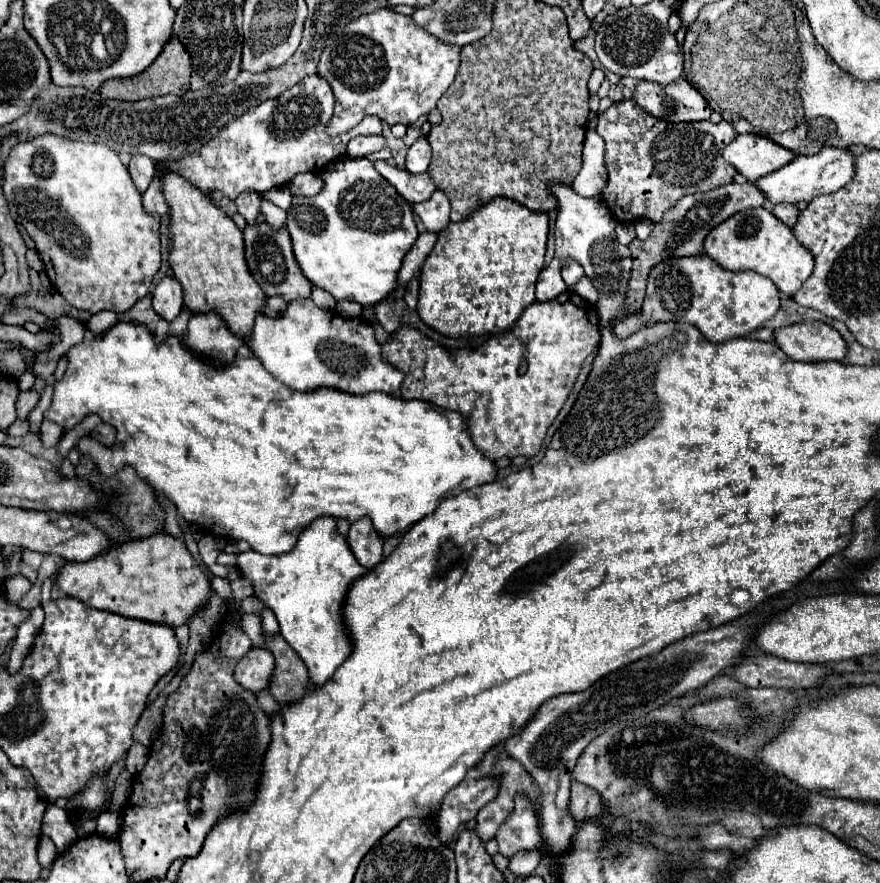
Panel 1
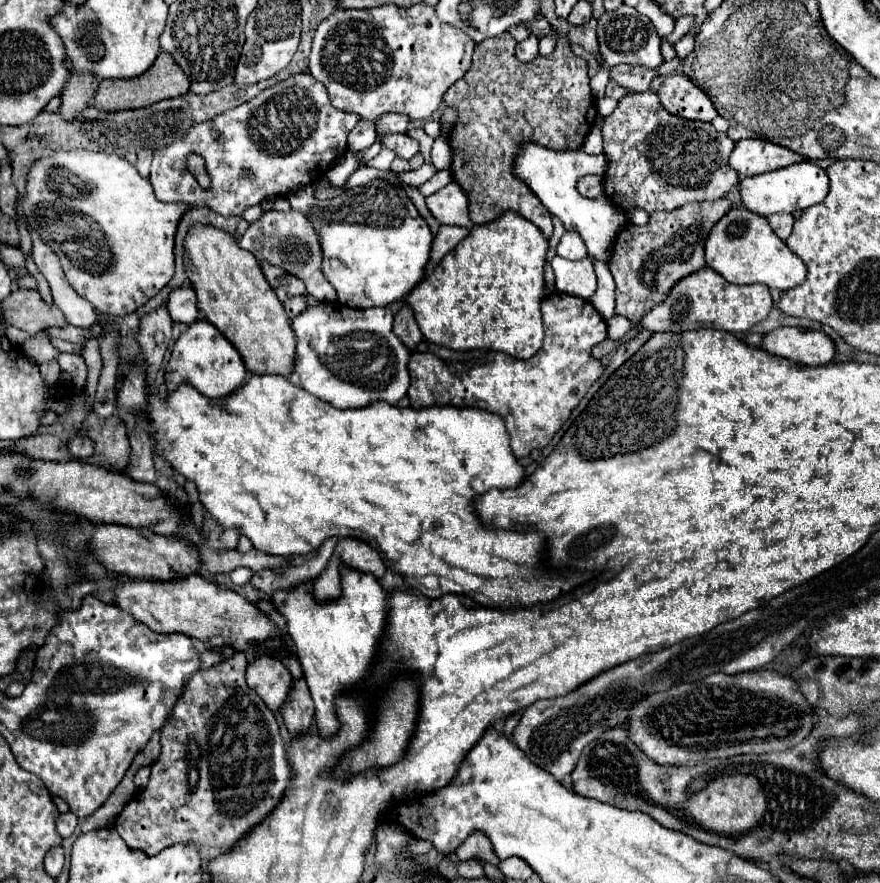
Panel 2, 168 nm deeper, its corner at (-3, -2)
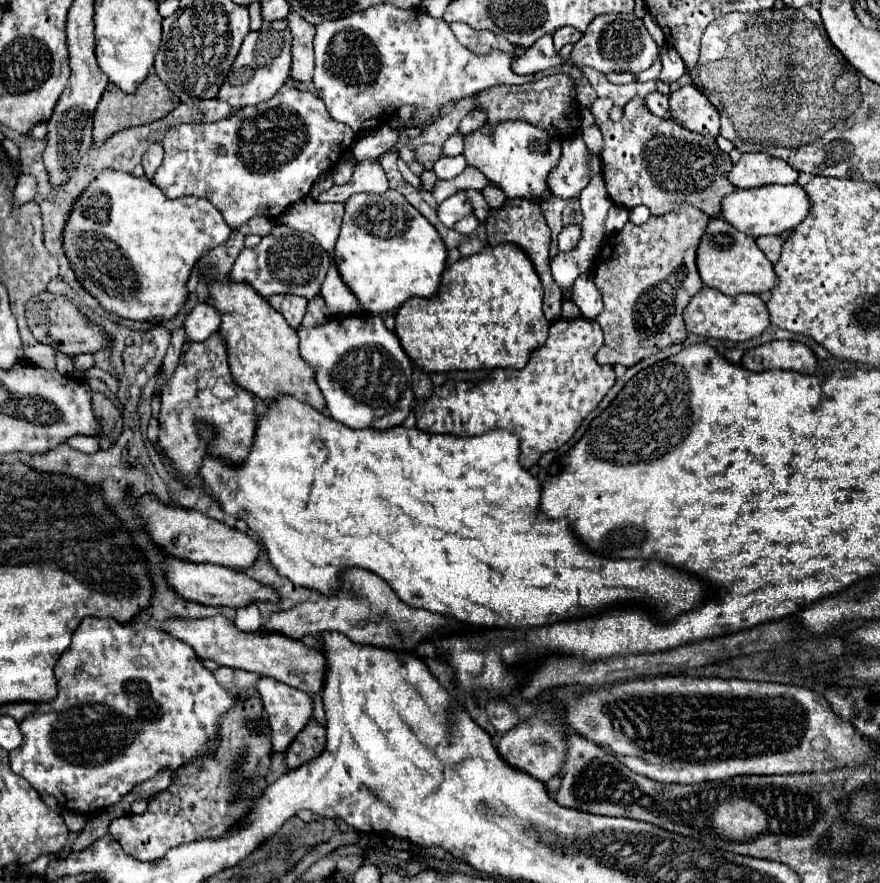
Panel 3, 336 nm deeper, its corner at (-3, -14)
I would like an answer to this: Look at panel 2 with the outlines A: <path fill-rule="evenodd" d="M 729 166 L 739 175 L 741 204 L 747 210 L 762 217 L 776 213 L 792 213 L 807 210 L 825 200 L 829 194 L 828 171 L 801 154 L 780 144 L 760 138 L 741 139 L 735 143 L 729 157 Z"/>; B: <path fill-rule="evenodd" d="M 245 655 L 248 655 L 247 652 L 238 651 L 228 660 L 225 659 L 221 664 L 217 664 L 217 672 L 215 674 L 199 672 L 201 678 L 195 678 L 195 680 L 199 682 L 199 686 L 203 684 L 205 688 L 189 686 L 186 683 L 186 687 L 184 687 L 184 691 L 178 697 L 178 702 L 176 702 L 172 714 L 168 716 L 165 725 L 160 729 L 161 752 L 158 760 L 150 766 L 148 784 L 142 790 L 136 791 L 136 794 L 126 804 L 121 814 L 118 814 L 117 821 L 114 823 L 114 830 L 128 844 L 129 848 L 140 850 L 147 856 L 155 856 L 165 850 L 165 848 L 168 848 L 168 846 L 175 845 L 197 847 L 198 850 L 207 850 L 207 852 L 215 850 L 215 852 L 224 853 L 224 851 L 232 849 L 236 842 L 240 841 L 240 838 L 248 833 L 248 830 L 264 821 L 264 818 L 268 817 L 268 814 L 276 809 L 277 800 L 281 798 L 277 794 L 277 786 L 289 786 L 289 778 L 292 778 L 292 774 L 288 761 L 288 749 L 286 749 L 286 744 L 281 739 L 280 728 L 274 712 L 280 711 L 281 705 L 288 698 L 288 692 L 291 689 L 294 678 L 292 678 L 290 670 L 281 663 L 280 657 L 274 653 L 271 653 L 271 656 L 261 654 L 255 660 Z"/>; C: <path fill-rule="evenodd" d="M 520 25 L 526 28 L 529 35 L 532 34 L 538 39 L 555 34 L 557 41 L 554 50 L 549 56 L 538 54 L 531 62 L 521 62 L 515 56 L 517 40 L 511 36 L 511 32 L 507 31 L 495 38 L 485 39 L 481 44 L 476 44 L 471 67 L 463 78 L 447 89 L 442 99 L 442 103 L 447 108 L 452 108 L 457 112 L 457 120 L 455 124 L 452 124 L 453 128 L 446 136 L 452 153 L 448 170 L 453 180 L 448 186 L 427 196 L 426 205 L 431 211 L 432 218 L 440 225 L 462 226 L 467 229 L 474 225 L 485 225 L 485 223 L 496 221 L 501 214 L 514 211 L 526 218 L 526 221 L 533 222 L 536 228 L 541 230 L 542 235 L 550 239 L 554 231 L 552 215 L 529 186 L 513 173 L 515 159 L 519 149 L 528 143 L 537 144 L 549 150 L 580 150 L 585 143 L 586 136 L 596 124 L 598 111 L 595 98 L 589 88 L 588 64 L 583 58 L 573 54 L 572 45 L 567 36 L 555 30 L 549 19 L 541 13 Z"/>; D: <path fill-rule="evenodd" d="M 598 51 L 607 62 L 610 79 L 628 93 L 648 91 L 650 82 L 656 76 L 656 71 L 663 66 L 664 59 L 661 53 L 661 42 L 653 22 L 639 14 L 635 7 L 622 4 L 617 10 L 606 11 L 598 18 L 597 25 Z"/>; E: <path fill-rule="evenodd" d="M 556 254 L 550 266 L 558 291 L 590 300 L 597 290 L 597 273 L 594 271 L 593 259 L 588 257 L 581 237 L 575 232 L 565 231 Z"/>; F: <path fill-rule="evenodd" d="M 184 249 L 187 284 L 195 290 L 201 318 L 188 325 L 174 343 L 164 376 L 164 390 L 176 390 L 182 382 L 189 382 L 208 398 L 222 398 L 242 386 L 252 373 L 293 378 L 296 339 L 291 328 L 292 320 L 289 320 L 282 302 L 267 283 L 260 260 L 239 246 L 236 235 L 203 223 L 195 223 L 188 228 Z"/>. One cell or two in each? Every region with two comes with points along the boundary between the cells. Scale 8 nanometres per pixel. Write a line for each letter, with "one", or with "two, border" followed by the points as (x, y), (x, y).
A: two, border (804, 159), (779, 169), (764, 171), (757, 175), (749, 175), (740, 179)
B: two, border (250, 659), (245, 668), (245, 681), (273, 712)
C: two, border (452, 181), (462, 189), (466, 196), (467, 215), (473, 225)
D: two, border (613, 66), (618, 64), (641, 65), (655, 71)
E: two, border (556, 256), (571, 260), (587, 257)
F: two, border (201, 318), (209, 321), (238, 351), (245, 369), (249, 373)

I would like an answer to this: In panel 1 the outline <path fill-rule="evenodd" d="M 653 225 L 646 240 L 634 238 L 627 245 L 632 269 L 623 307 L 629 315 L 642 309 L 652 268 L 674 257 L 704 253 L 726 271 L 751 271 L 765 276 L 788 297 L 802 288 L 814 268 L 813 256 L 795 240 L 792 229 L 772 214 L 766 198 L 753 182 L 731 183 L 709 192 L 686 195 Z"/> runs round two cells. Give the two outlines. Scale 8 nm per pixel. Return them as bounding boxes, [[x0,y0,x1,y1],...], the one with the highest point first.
[[625,182,768,315],[703,206,814,297]]

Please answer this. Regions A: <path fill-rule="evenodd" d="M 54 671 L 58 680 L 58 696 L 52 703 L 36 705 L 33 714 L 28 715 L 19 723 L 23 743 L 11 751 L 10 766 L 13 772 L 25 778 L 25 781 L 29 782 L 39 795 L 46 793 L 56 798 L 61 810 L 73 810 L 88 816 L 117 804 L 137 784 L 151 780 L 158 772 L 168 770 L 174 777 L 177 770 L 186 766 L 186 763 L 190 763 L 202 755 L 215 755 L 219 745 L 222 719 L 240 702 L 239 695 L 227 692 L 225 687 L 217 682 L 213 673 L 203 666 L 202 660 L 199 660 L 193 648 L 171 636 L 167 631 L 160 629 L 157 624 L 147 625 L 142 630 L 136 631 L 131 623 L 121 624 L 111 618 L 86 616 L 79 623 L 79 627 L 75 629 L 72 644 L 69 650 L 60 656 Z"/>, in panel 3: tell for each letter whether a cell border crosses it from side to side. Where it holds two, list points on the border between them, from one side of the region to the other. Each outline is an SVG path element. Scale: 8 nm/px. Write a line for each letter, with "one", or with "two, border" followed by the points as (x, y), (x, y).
A: one

